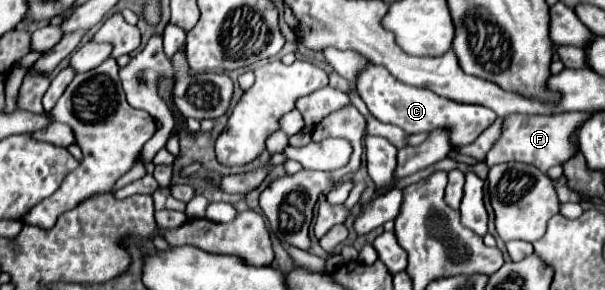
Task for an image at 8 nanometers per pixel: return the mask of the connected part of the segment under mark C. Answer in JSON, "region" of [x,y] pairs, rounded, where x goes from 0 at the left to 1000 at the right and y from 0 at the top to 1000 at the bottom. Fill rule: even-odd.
{"region":[[[605,217],[602,238],[588,266],[588,307],[598,348],[605,355],[608,383],[631,424],[648,424],[664,438],[671,459],[707,459],[717,438],[740,438],[744,459],[744,493],[747,507],[754,500],[774,500],[780,493],[803,438],[810,438],[820,417],[817,383],[797,369],[797,362],[770,362],[770,355],[750,355],[744,341],[724,334],[714,314],[691,307],[681,293],[668,293],[651,259],[638,245],[631,224]]]}

